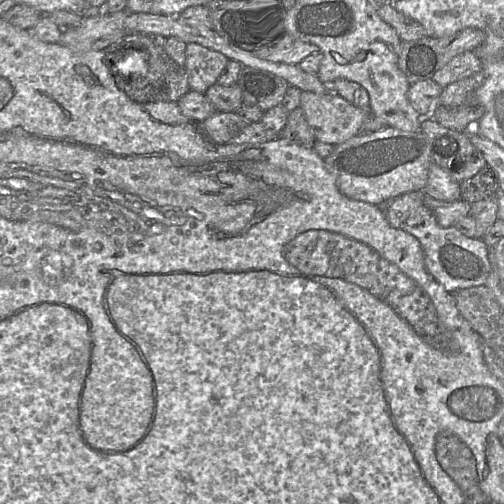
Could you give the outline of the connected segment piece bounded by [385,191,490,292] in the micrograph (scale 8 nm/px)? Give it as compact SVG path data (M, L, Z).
M411 191L389 201L385 207L389 224L419 241L427 271L448 292L485 285L490 272L489 247L482 238L466 237L453 226L441 227L424 205L424 194L424 191Z

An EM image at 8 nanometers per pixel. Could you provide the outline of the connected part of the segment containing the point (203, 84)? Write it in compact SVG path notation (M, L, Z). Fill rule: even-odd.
M188 43L186 45L186 62L184 68L187 73L190 90L205 94L210 86L218 82L228 61L229 59L221 52L209 49L198 43Z

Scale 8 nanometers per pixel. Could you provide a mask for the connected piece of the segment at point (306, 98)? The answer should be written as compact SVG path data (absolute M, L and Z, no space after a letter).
M302 91L300 107L305 113L307 123L316 140L334 146L358 135L366 117L372 116L369 115L369 112L354 106L340 95L329 91L324 94Z

